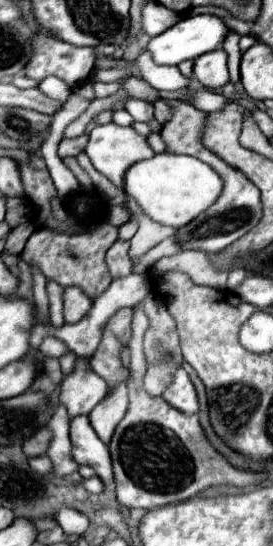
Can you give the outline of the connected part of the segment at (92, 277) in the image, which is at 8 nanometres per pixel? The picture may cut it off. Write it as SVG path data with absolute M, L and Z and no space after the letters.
M109 222L99 224L99 234L95 238L91 234L55 234L47 228L41 228L37 234L31 234L31 238L25 244L25 250L21 252L21 258L29 264L39 268L47 280L55 280L63 288L67 286L79 286L87 292L87 296L97 298L101 292L105 292L111 284L111 274L105 264L105 252L111 248L111 244L117 240L117 228Z

